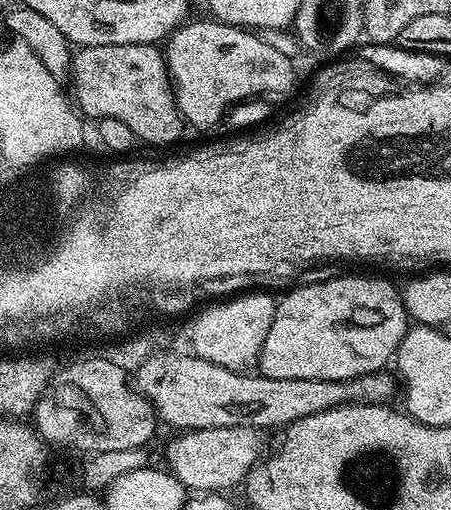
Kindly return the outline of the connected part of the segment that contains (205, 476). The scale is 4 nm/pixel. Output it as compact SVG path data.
M250 425L187 431L175 435L168 443L165 465L188 491L227 491L223 489L238 481L239 484L244 482L248 473L260 464L264 456L263 437L260 430L253 429Z

